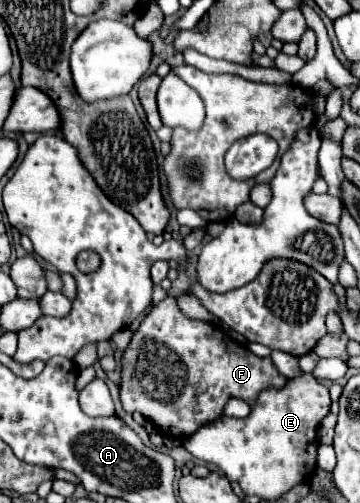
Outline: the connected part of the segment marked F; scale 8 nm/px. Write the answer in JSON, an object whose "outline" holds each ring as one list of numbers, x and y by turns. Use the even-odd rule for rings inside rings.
{"outline":[[166,296,160,304,156,304,132,334,132,340,122,354,120,374,120,400,124,410,130,414,140,412,158,428,158,432,162,432,162,436,174,440,188,438,200,426,218,420,230,398,240,398,252,406,262,390,284,388,286,384,282,374,274,370,270,358,258,358,246,346,234,342,226,330,212,326,210,322,184,316,172,296]]}

